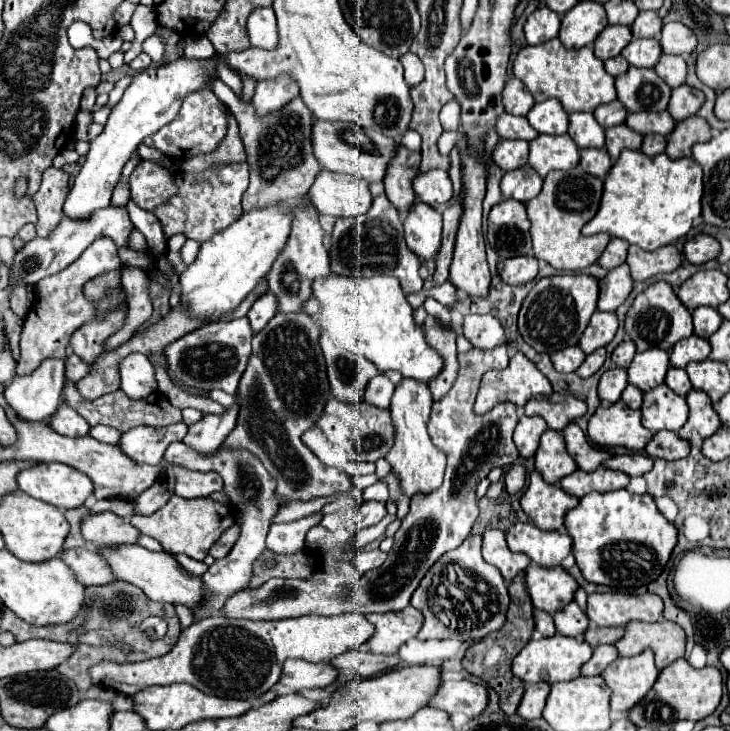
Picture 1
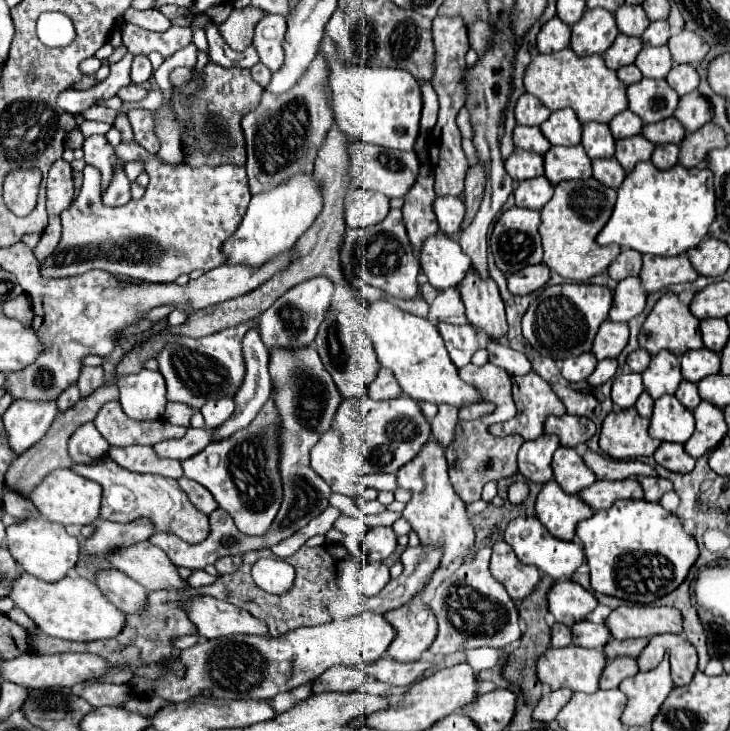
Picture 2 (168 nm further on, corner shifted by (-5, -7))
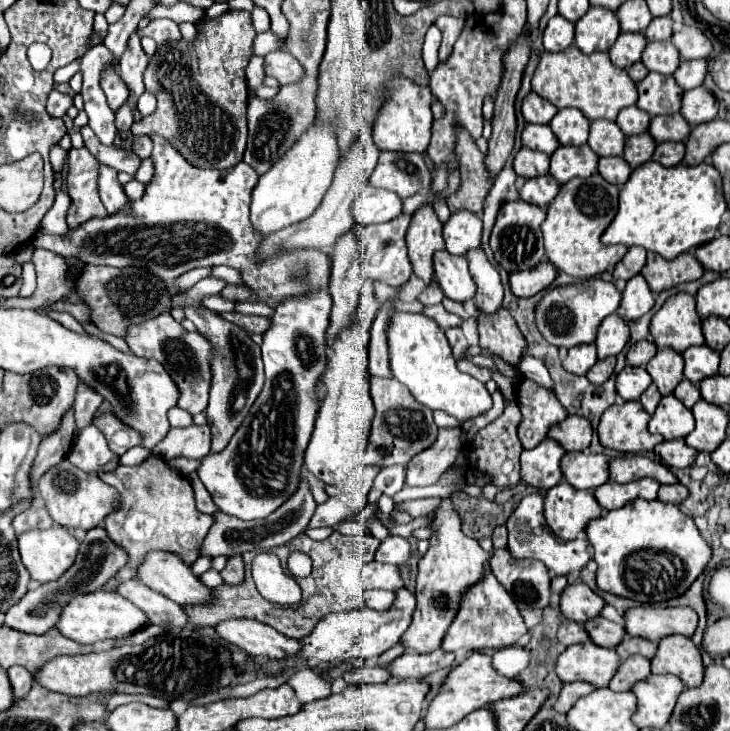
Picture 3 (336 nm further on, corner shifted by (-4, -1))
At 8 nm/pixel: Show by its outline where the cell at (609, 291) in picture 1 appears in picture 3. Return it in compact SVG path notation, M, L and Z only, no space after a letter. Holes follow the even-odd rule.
M636 274L626 282L626 286L622 290L622 302L616 310L616 314L628 322L628 320L636 320L642 314L646 314L652 306L654 306L654 294L652 294L650 286L646 284L644 276Z

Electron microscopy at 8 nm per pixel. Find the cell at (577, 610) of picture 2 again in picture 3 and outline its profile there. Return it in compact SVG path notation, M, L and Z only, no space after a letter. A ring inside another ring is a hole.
M574 582L566 586L560 596L562 614L574 622L586 622L588 618L598 616L604 604L606 602L596 592L592 592L584 582Z

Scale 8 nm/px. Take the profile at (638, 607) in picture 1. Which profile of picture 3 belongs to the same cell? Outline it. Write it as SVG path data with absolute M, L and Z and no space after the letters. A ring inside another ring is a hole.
M636 606L624 612L624 628L630 636L642 636L658 642L662 636L682 634L692 636L698 624L698 616L692 608L652 608Z

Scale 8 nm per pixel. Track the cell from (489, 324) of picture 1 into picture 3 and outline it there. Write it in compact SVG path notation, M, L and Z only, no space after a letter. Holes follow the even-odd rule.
M524 354L524 356L520 358L520 362L518 362L518 370L520 370L522 376L538 382L540 386L552 388L552 378L550 378L546 366L542 364L542 360L538 360L538 358L530 356L530 354Z

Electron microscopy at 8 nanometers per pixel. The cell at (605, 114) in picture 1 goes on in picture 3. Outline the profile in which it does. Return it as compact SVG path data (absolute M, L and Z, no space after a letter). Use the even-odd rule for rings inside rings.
M628 106L628 108L620 110L620 114L616 118L616 124L626 136L634 136L634 134L646 132L646 128L650 124L650 116L636 106Z

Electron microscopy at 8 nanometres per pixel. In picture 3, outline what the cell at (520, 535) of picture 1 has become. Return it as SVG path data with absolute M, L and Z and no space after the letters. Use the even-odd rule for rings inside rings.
M530 494L530 496L522 498L518 508L512 512L512 516L506 522L510 554L514 558L534 558L534 560L540 560L556 576L568 574L572 570L582 570L586 566L586 562L590 560L588 540L576 538L576 540L570 540L570 542L562 542L560 538L554 536L554 532L550 532L550 526L546 524L542 510L544 510L542 494Z

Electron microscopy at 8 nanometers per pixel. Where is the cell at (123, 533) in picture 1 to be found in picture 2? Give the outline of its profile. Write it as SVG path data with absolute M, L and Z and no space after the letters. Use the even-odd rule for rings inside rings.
M149 540L123 550L119 548L111 552L107 560L113 568L131 576L149 592L181 590L187 586L187 582L179 576L177 566L167 558L161 548L153 546Z

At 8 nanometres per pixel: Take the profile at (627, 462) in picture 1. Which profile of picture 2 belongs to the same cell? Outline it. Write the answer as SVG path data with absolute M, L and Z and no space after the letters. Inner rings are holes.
M643 476L643 478L637 478L645 490L645 500L649 502L659 502L661 496L665 492L671 492L673 490L673 484L667 480L667 478L651 478L651 476Z

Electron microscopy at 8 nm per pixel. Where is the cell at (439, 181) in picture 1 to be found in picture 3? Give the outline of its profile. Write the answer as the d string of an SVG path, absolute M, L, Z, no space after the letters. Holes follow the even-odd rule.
M460 208L458 212L452 212L444 222L442 234L446 240L446 250L464 256L466 250L480 246L482 222L480 218L476 218L476 214Z

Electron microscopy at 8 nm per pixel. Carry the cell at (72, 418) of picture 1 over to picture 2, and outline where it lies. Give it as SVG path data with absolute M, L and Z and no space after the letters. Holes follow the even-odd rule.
M89 422L77 428L69 440L69 456L75 464L93 464L109 456L109 442Z

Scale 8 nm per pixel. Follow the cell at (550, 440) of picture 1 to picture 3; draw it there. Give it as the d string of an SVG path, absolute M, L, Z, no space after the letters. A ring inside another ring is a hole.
M566 452L560 460L564 480L578 490L594 490L608 482L608 458L604 454Z

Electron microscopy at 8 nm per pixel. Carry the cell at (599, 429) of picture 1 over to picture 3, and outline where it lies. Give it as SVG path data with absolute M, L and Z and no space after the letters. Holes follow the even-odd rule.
M624 402L622 406L610 406L598 426L600 444L604 448L612 448L616 452L650 452L664 438L648 432L650 414L642 408L640 402Z

